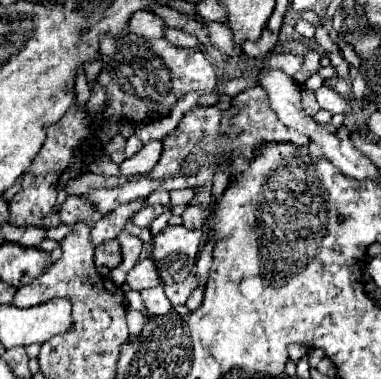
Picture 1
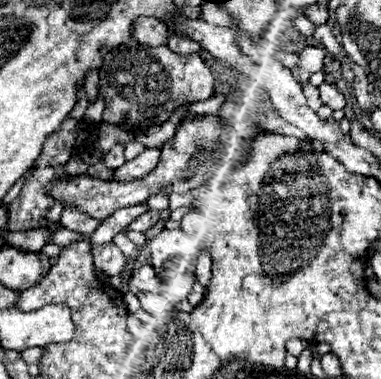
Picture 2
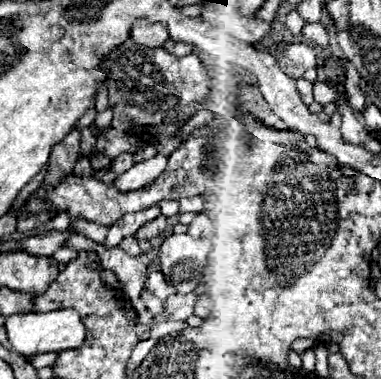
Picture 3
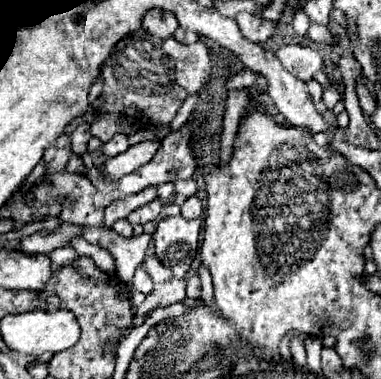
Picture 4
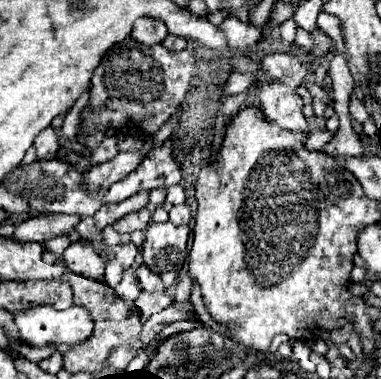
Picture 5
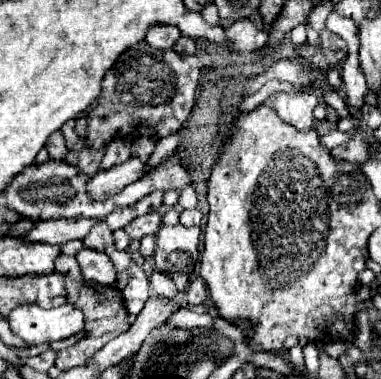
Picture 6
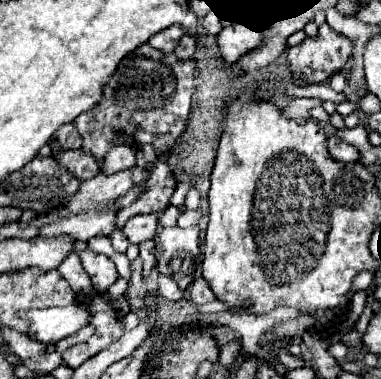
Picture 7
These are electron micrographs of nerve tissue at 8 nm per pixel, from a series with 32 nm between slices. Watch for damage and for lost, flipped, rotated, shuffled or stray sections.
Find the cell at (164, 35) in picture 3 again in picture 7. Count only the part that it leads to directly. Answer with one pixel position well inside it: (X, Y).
(167, 41)

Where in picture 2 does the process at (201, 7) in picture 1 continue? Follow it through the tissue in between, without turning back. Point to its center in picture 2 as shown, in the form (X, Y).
(210, 12)

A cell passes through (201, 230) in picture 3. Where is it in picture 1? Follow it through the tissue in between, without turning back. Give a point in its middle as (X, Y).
(193, 219)

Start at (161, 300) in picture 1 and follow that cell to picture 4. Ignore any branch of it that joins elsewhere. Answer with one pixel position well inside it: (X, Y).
(143, 282)

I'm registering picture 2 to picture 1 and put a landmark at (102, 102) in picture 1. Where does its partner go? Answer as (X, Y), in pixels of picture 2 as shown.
(100, 106)

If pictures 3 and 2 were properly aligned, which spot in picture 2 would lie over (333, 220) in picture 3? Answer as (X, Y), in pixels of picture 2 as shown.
(327, 220)

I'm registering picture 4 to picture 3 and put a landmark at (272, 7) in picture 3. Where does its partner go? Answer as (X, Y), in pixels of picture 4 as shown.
(280, 7)

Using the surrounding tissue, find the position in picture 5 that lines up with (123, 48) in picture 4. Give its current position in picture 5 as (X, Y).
(111, 54)

